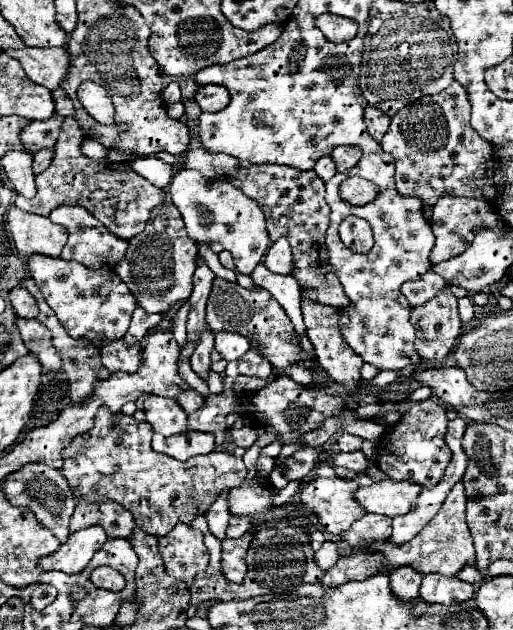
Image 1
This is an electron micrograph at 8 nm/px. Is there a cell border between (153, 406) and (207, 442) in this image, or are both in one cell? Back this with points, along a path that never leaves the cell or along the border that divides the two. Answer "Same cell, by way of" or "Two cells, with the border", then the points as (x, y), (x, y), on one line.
Two cells, with the border (154, 433), (159, 433), (163, 436), (172, 436), (177, 434), (188, 434), (191, 430)

